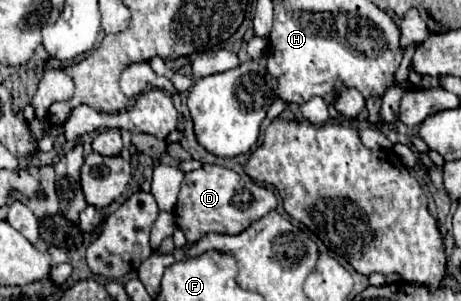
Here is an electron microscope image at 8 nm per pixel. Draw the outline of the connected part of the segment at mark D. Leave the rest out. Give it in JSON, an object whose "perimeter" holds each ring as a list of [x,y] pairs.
{"perimeter":[[[204,165],[198,171],[186,173],[174,209],[174,219],[178,229],[186,235],[188,243],[196,243],[210,231],[224,231],[228,235],[240,233],[256,219],[264,217],[270,209],[274,209],[276,203],[276,195],[270,189],[256,185],[252,179],[244,179],[226,167]]]}

